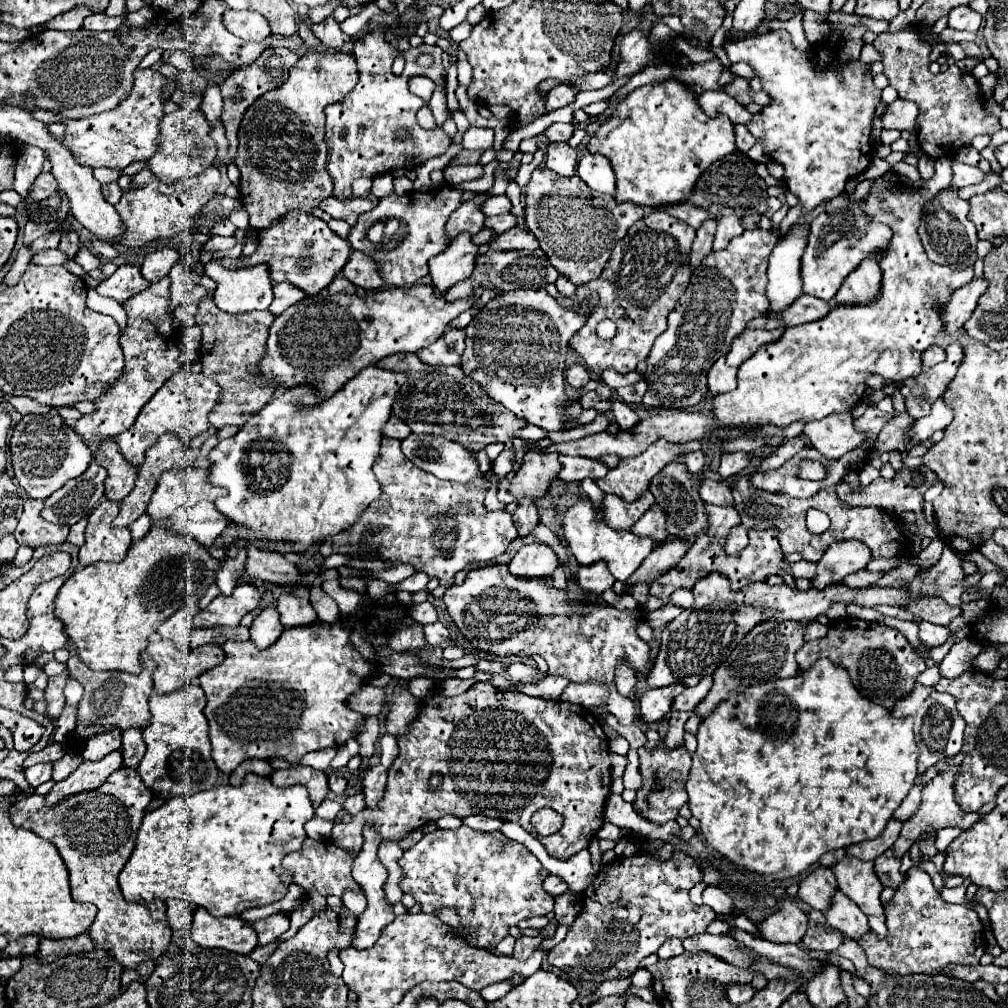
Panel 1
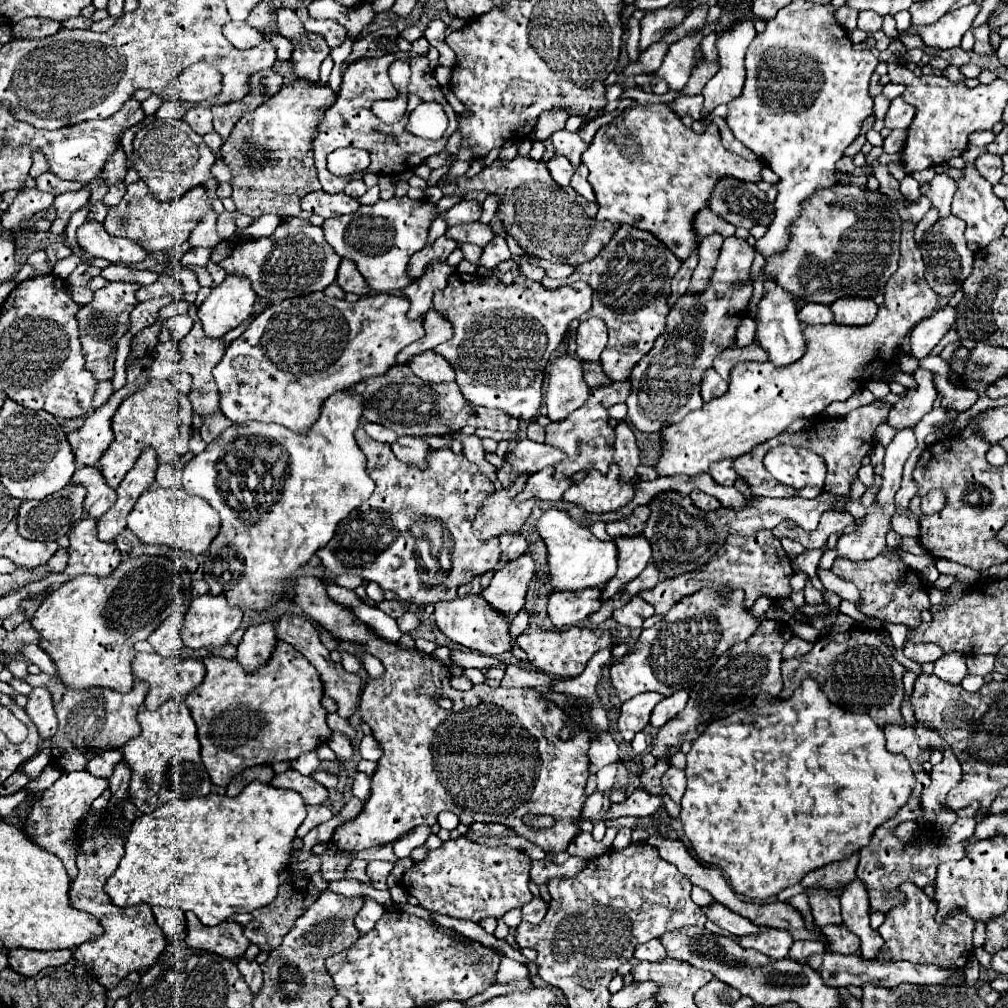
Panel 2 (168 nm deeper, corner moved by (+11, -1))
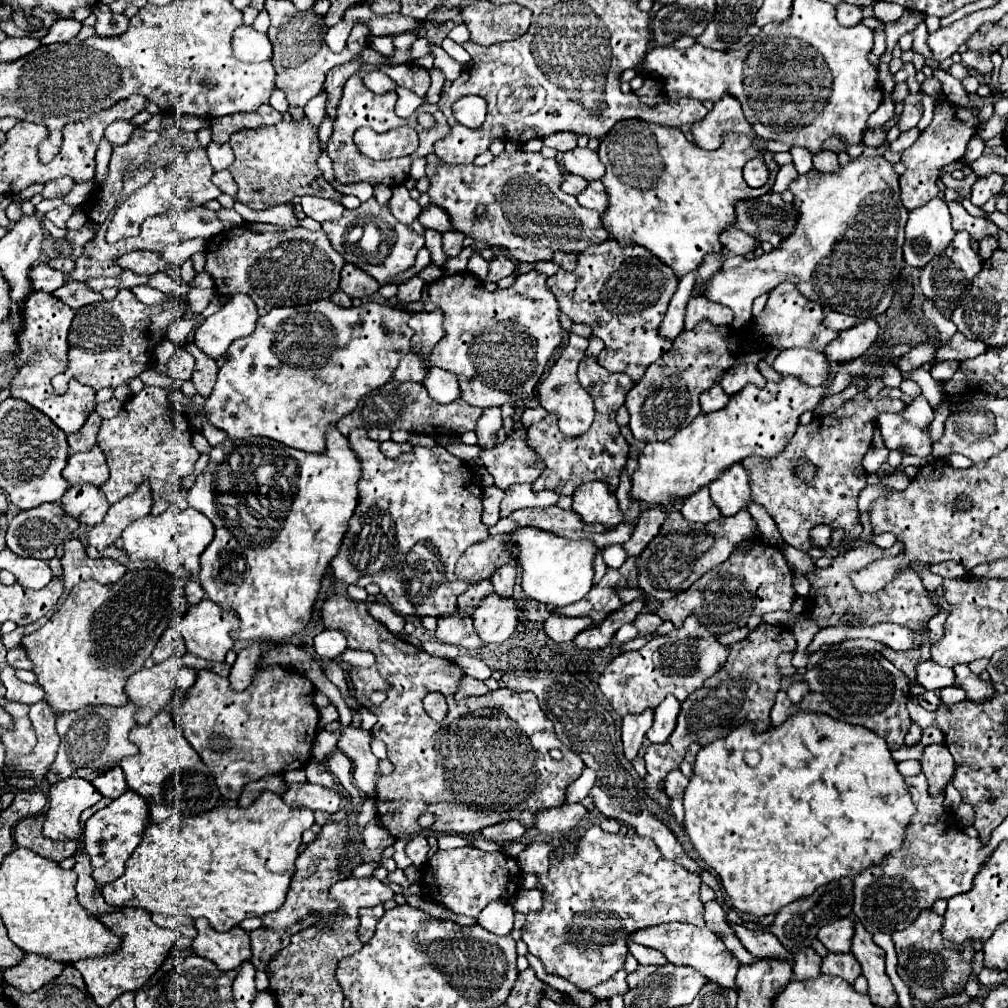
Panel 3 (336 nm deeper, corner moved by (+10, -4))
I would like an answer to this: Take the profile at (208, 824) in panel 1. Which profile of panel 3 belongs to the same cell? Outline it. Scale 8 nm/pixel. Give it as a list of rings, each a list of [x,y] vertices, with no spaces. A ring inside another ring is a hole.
[[[262,792],[262,796],[258,796],[258,800],[254,804],[250,804],[250,808],[240,808],[240,806],[218,806],[218,808],[212,808],[210,812],[204,812],[204,814],[198,814],[198,816],[170,816],[170,820],[164,820],[164,822],[158,822],[158,824],[148,824],[146,830],[144,830],[144,836],[142,836],[142,842],[138,844],[138,848],[130,854],[128,862],[126,862],[126,870],[124,874],[116,880],[116,882],[110,882],[110,884],[104,884],[102,886],[102,896],[108,904],[112,906],[134,906],[134,908],[144,908],[148,912],[160,912],[160,914],[184,914],[184,916],[190,916],[190,918],[198,918],[198,916],[204,916],[208,918],[210,926],[218,932],[226,932],[234,926],[238,926],[244,918],[252,918],[252,916],[262,916],[266,912],[274,912],[278,910],[284,900],[286,900],[286,894],[288,894],[288,888],[290,888],[290,878],[294,874],[294,862],[298,858],[298,846],[302,842],[302,832],[308,830],[310,826],[314,824],[314,814],[306,808],[290,808],[280,796],[274,796],[272,792]]]

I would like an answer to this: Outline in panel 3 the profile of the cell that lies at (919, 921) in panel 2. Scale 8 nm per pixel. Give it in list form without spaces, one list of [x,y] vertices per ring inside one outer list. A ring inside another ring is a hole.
[[[926,908],[926,912],[918,914],[914,924],[892,934],[898,952],[898,974],[910,986],[912,996],[924,1002],[942,998],[950,990],[964,986],[970,976],[974,942],[966,940],[966,944],[954,944],[940,934],[940,926],[942,926],[942,916]]]

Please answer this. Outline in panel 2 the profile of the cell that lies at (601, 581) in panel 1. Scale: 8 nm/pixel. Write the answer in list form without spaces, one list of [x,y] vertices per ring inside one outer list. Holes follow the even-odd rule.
[[[581,589],[581,593],[551,593],[549,605],[547,605],[547,615],[557,629],[573,627],[601,607],[601,601],[597,601],[597,597],[599,597],[599,589]]]

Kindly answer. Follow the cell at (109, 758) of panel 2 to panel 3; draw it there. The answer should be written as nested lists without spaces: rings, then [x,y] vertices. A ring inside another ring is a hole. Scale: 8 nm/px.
[[[114,766],[114,768],[110,768],[108,772],[96,776],[96,778],[92,780],[92,784],[94,784],[94,788],[96,788],[102,796],[106,796],[106,798],[118,798],[120,794],[124,794],[124,792],[128,790],[126,780],[124,780],[124,772],[122,772],[120,766]]]

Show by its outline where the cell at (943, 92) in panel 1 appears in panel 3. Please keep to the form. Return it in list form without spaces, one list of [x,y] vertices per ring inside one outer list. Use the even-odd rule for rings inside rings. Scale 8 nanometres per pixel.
[[[968,94],[968,98],[976,104],[974,108],[966,106],[954,106],[950,102],[942,102],[934,110],[934,118],[928,128],[924,128],[918,136],[918,140],[902,152],[902,164],[906,166],[906,172],[900,176],[900,192],[902,192],[902,204],[906,210],[914,210],[924,206],[928,200],[932,200],[938,194],[938,188],[934,186],[938,180],[938,172],[942,166],[962,160],[966,152],[968,140],[978,132],[986,120],[994,114],[994,104],[990,104],[984,96]]]

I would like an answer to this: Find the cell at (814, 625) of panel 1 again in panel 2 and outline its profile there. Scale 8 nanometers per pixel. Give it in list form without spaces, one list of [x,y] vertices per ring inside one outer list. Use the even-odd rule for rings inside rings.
[[[791,637],[787,643],[785,643],[785,647],[783,647],[783,651],[781,651],[781,655],[783,655],[783,659],[791,659],[791,657],[803,657],[805,653],[809,653],[809,649],[813,647],[813,643],[807,643],[807,641],[803,641],[803,639],[799,639],[799,637]]]

